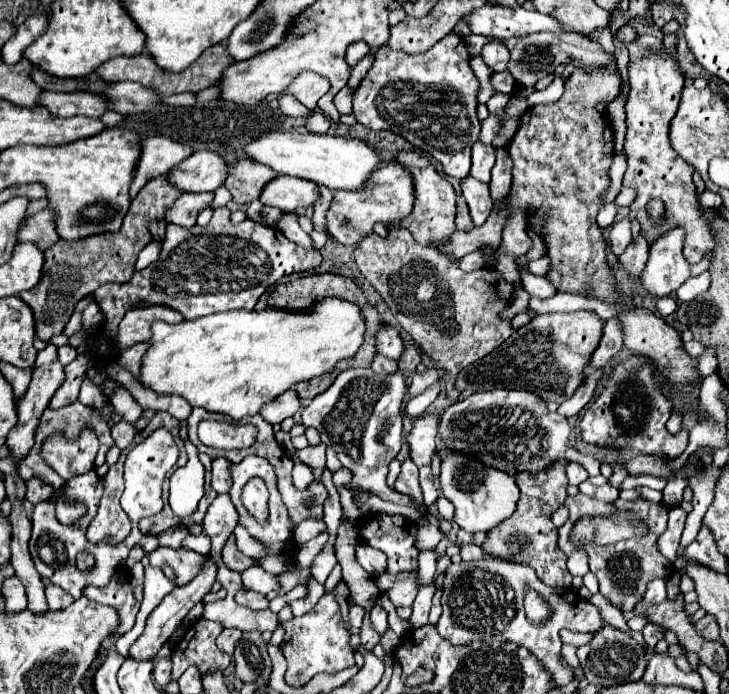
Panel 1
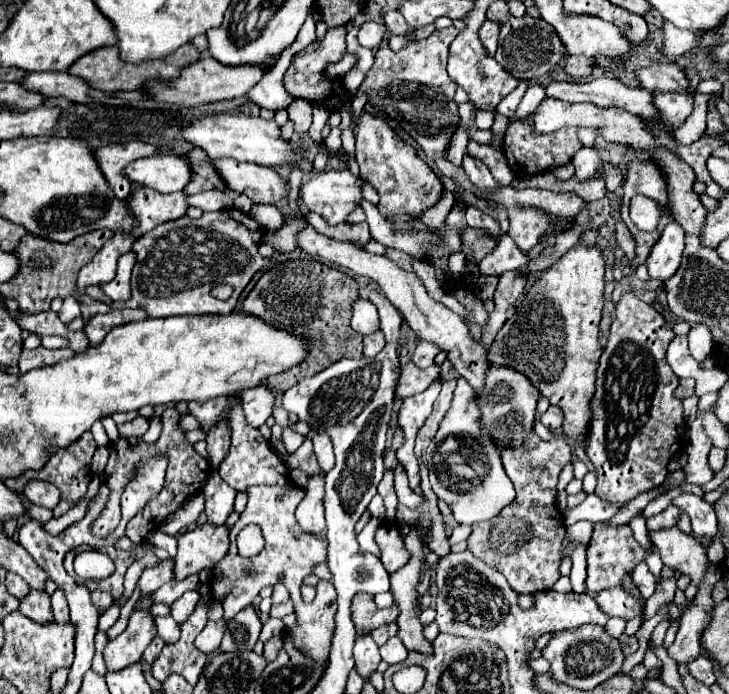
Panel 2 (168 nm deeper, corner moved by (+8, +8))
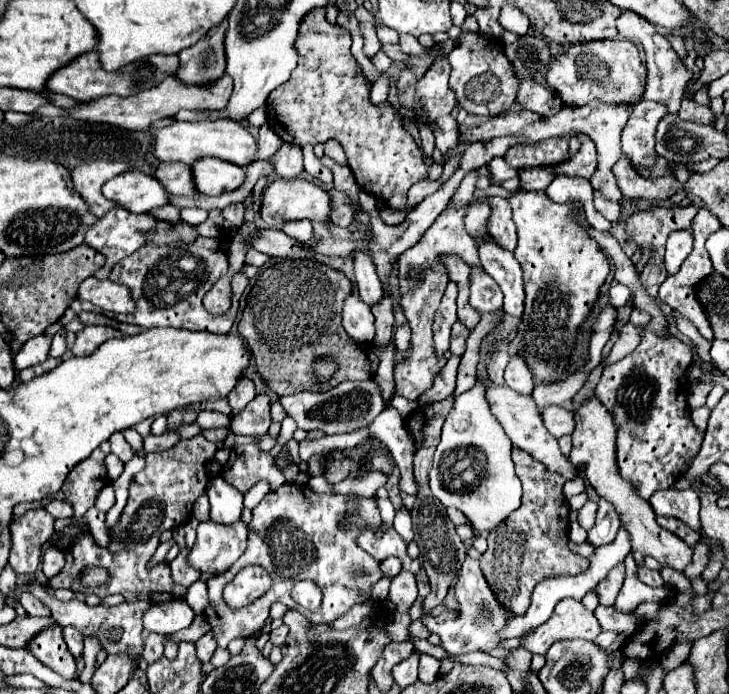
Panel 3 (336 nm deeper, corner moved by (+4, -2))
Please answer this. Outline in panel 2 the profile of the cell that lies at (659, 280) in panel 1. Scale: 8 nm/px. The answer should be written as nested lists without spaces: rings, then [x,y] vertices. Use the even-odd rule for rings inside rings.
[[[672,221],[666,225],[662,237],[652,247],[652,253],[646,261],[650,277],[668,281],[680,265],[682,251],[684,251],[684,229],[676,221]]]

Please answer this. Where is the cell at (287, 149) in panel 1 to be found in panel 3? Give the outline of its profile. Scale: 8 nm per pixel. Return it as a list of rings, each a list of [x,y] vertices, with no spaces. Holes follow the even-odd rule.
[[[216,119],[216,121],[178,121],[164,129],[154,129],[154,157],[160,161],[182,161],[182,163],[196,163],[202,157],[216,157],[222,161],[230,161],[240,167],[248,167],[256,161],[258,155],[258,141],[252,137],[250,129],[238,121],[230,119]]]

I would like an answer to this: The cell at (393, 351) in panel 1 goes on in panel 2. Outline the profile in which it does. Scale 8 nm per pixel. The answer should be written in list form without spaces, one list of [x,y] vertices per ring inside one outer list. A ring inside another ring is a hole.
[[[356,299],[352,305],[352,321],[350,323],[352,323],[354,331],[368,335],[380,327],[380,317],[378,317],[376,307],[368,299]]]

